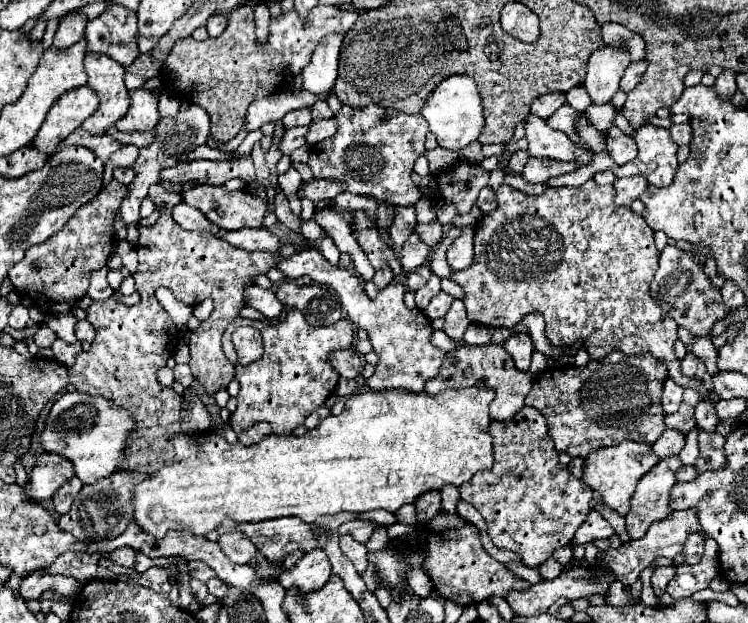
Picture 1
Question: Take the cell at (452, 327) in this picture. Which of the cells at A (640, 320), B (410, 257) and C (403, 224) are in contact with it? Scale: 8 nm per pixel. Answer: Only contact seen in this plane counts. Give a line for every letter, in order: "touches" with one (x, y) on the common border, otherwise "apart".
A: touches (466, 312)
B: apart
C: apart

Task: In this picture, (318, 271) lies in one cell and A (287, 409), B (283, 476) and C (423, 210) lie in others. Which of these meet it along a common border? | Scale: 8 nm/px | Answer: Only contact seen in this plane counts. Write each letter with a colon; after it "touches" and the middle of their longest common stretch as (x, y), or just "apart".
A: touches (350, 321)
B: touches (398, 389)
C: apart

